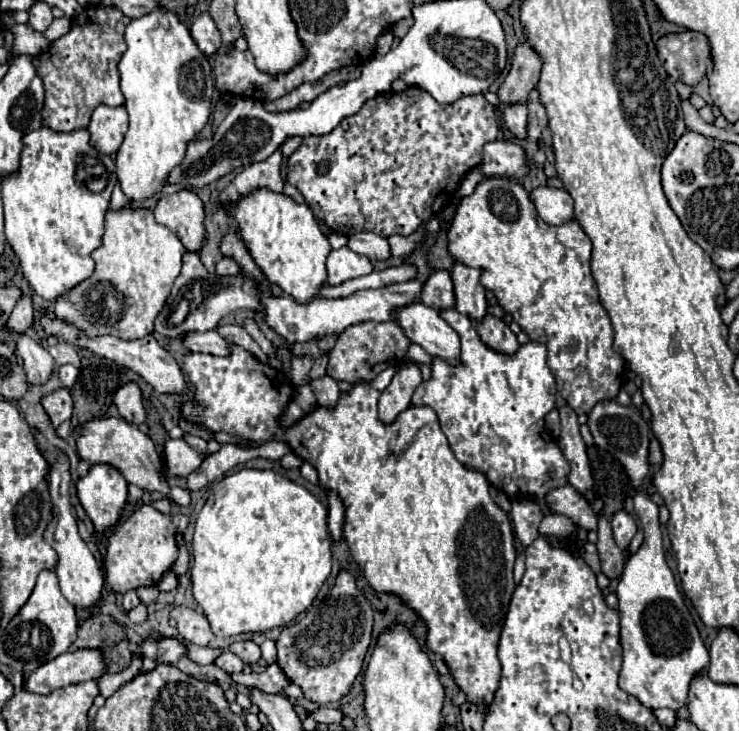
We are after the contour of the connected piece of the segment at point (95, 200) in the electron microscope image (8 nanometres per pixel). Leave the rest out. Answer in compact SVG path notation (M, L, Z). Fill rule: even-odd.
M47 127L31 131L23 137L21 167L17 173L3 181L3 205L5 205L5 235L7 243L13 247L23 277L29 281L31 289L47 301L61 299L77 283L87 279L95 263L91 251L101 245L103 219L109 209L109 197L117 183L115 163L111 157L101 155L89 145L87 129L77 129L71 133L55 133Z

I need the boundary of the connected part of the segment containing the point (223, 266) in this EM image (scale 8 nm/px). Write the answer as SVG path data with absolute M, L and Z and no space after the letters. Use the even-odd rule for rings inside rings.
M223 257L219 263L217 263L217 275L221 275L221 277L225 277L225 275L235 275L235 273L239 273L239 265L235 263L235 259L231 259L231 257Z

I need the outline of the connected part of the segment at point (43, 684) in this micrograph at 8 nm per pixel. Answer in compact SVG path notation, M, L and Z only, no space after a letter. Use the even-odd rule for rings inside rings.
M79 649L67 651L53 661L47 661L43 667L33 671L25 679L25 689L39 695L49 695L55 689L83 683L89 679L99 679L107 669L103 663L103 651Z

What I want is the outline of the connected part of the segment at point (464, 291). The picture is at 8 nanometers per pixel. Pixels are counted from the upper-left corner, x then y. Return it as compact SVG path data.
M455 263L453 273L451 273L455 297L457 297L455 309L477 323L479 319L483 319L483 315L487 315L485 289L479 283L479 277L481 277L479 269L471 269L461 263Z

